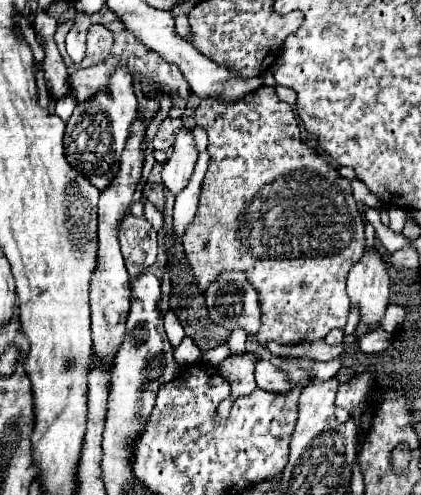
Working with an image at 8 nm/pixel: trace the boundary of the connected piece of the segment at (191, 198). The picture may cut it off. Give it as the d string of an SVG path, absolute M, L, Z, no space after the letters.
M201 152L195 164L195 172L187 184L187 188L177 196L175 200L175 212L173 212L173 234L175 240L181 242L185 236L187 226L193 222L195 212L197 212L197 202L199 202L199 192L201 192L201 182L203 176L207 172L207 164L209 164L209 154Z

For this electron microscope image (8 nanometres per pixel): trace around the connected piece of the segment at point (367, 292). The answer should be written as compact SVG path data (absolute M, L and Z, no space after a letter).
M365 250L365 256L361 262L357 262L349 276L347 276L347 294L351 300L351 306L359 310L359 324L355 328L355 344L361 342L363 336L379 328L379 320L385 316L385 310L389 306L389 274L387 266L377 250Z

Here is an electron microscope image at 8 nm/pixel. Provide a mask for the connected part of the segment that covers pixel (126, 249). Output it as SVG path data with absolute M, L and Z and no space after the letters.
M127 214L121 222L119 244L131 276L147 270L157 256L157 232L145 218Z

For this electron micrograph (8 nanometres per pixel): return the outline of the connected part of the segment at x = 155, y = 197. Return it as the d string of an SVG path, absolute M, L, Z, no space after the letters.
M149 184L145 188L145 194L149 198L149 202L157 208L157 210L165 210L165 188L161 184Z

